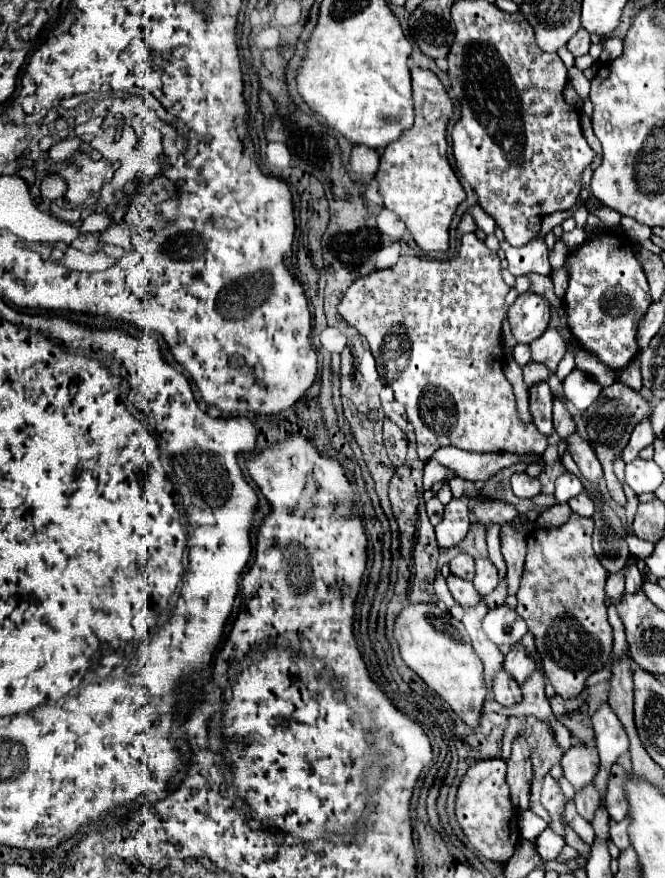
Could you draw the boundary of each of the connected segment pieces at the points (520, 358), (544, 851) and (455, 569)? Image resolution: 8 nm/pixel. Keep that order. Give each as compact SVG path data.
M518 343L516 347L514 347L514 359L516 359L516 363L518 365L526 365L532 357L530 357L530 347L526 345L526 343Z
M548 827L537 838L537 852L542 861L556 859L566 845L562 836L557 835Z
M456 555L452 561L450 561L450 571L454 575L458 575L460 579L466 579L466 581L472 581L474 579L474 559L470 555Z

